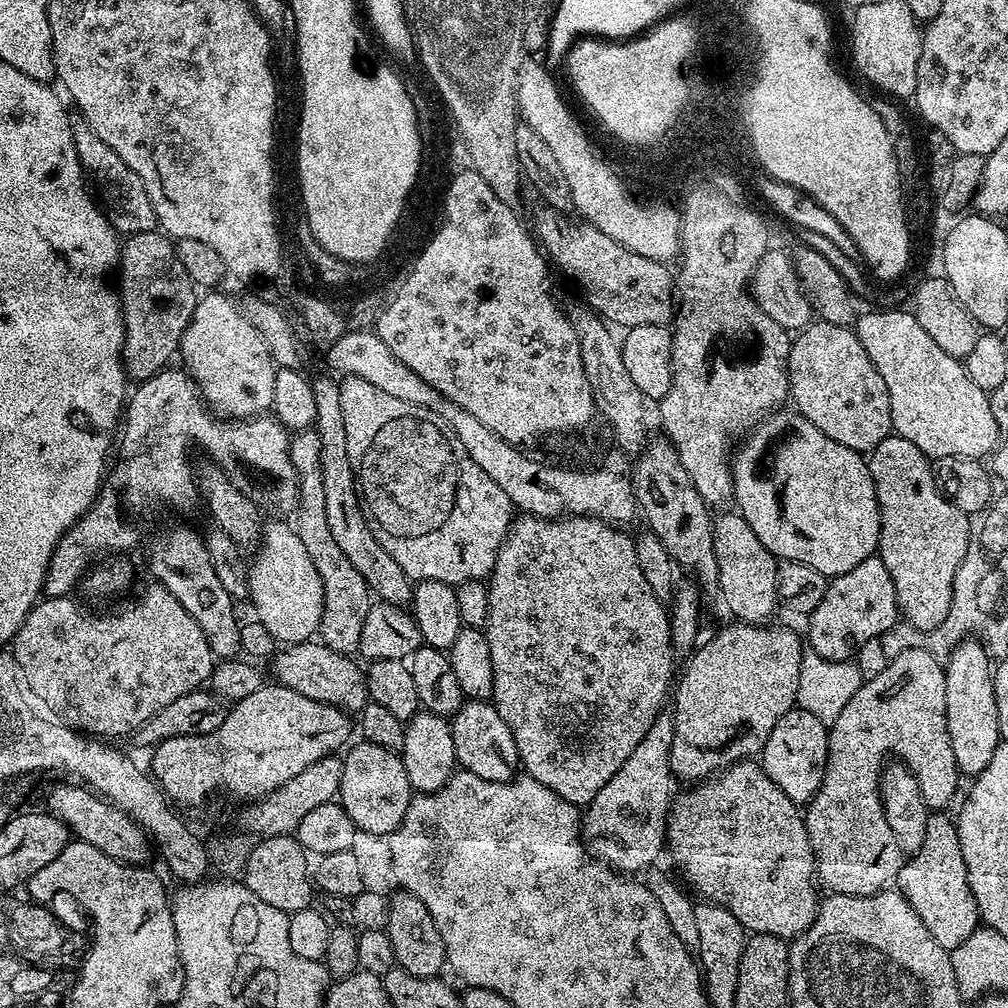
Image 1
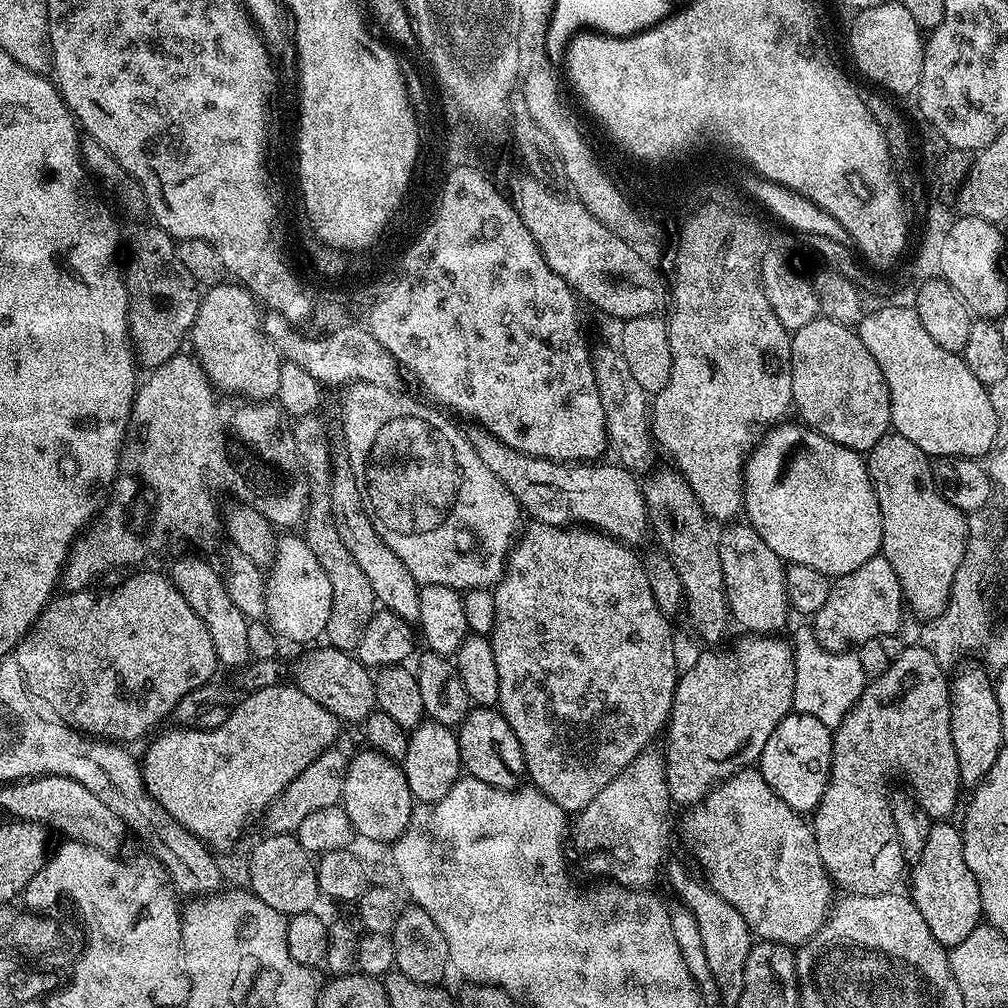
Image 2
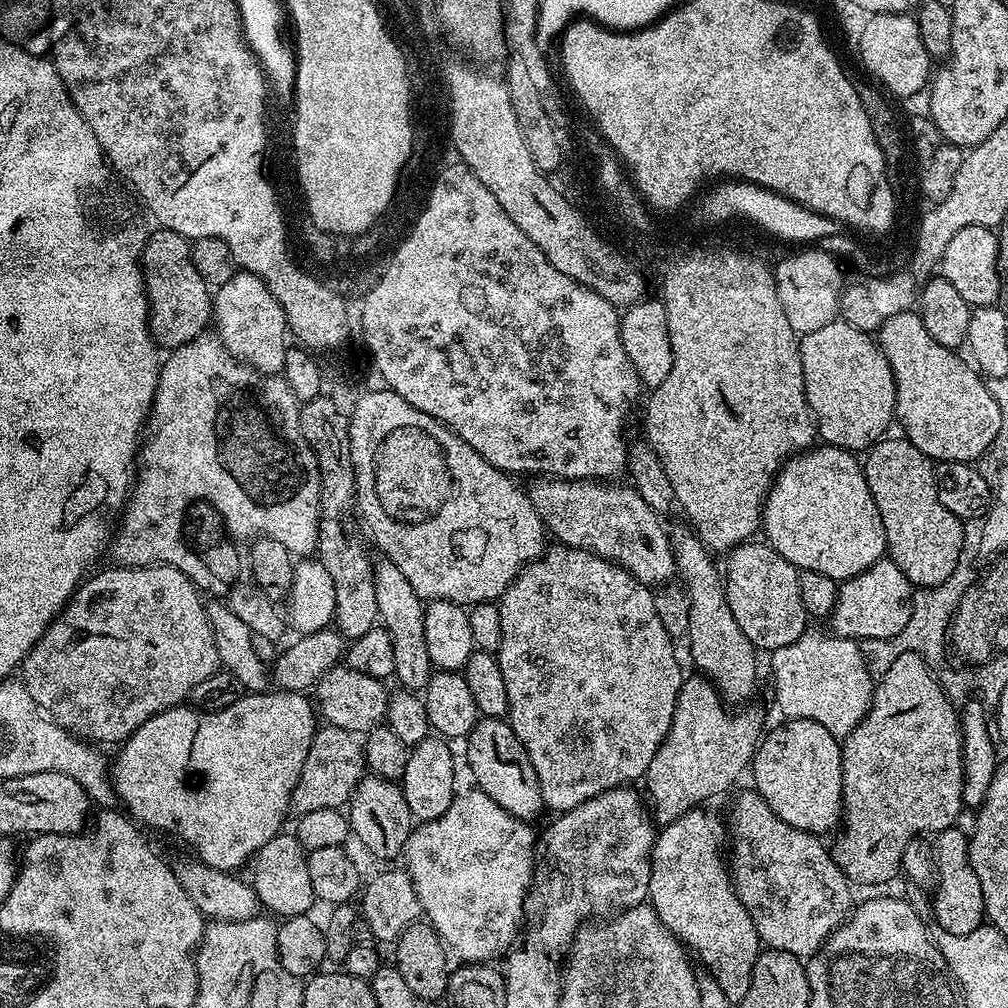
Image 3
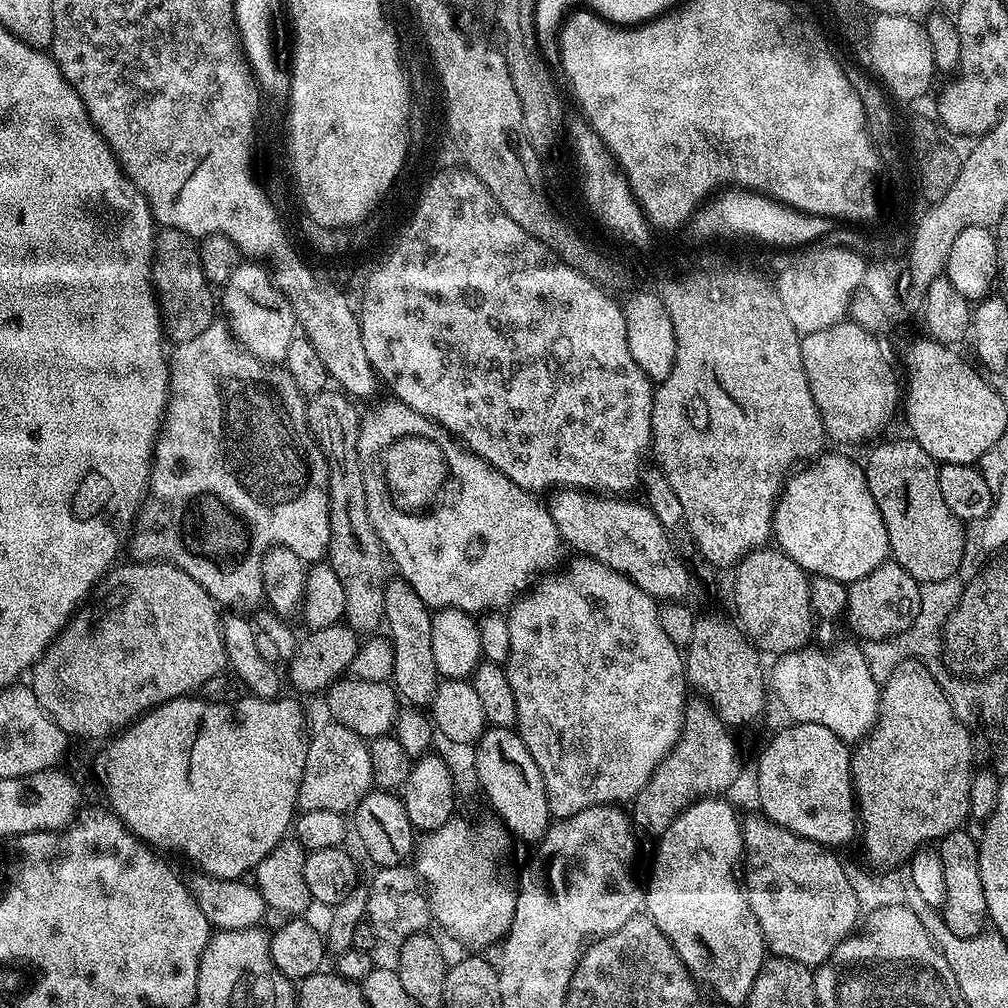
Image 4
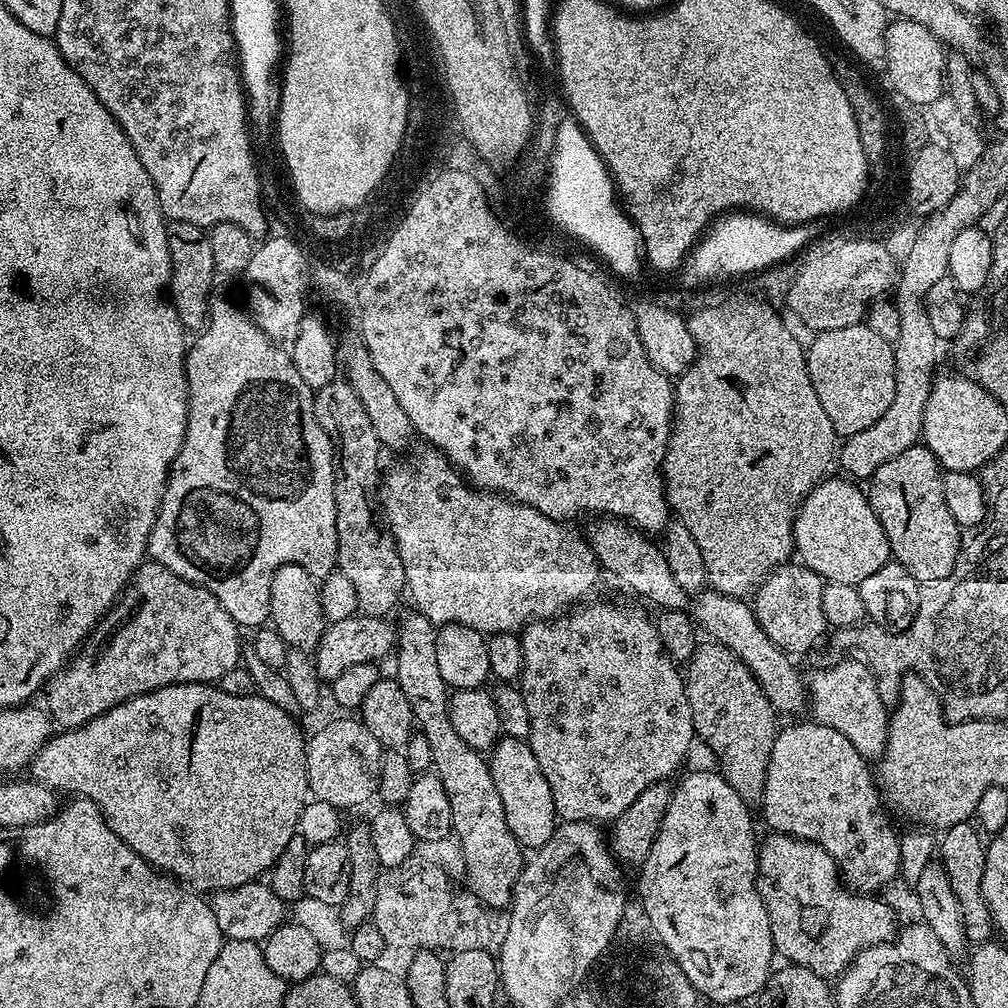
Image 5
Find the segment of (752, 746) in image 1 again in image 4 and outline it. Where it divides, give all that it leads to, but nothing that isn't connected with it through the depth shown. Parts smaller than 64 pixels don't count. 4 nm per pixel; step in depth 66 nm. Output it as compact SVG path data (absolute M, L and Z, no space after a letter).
M693 699L685 707L684 732L667 758L656 767L654 774L650 774L646 786L642 786L630 801L630 820L639 831L641 828L652 838L660 837L691 798L723 793L723 788L735 782L740 772L740 760L728 732L729 729L701 699Z

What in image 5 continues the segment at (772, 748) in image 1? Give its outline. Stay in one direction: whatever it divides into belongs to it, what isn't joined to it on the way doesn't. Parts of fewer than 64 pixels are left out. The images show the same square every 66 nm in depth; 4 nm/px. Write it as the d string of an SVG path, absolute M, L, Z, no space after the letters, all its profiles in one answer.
M809 723L792 724L777 731L774 750L770 750L770 766L766 770L762 805L764 820L772 832L784 832L822 846L822 850L836 860L840 875L849 889L861 894L879 893L879 888L886 887L892 879L896 880L901 875L900 836L888 821L889 813L882 793L876 787L873 769L845 735L828 725Z

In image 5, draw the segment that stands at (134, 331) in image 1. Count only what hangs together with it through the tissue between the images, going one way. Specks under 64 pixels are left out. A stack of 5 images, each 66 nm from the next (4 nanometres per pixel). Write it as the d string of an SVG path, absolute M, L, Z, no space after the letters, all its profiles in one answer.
M173 220L167 225L167 248L173 268L169 275L168 296L185 329L199 329L207 321L209 298L214 290L212 280L216 278L210 242L207 233L193 223Z

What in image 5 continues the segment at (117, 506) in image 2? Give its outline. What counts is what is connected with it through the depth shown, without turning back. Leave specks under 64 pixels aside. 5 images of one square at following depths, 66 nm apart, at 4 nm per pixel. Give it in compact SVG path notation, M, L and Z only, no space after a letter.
M219 290L213 291L208 304L210 315L207 317L206 323L203 325L200 337L196 341L189 343L186 348L184 357L184 369L188 375L188 421L186 422L186 430L184 431L184 441L178 450L178 454L172 460L172 467L168 470L168 480L164 483L164 493L160 499L160 508L156 512L156 521L154 522L150 534L148 535L147 555L151 557L155 563L166 566L166 570L174 570L174 574L178 574L178 578L182 578L191 584L202 586L206 590L210 590L210 594L214 594L214 598L218 598L218 602L222 602L222 610L226 610L226 614L230 614L230 618L234 618L234 622L244 630L256 630L261 626L267 625L270 620L270 578L274 574L274 570L278 570L280 564L300 564L306 569L310 575L317 578L329 576L336 568L336 555L338 554L338 530L336 529L336 503L334 502L334 482L336 481L336 458L332 450L332 439L326 434L326 430L322 430L322 426L318 422L318 418L314 414L314 402L312 397L314 390L310 386L306 386L306 382L302 382L302 374L298 374L298 370L294 366L291 355L287 351L284 352L277 341L269 338L257 324L252 320L251 315L247 311L236 309L236 304L224 292Z

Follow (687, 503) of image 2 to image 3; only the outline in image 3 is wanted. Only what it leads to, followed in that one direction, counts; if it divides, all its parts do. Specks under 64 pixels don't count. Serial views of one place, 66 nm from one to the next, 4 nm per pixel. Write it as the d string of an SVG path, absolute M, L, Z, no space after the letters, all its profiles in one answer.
M691 527L672 528L670 539L678 580L690 601L690 626L686 643L696 663L695 671L711 682L725 705L744 704L756 692L758 650L750 638L742 634L742 626L734 622L734 614L730 614L724 593L724 577L718 564L716 568L717 557L696 537Z

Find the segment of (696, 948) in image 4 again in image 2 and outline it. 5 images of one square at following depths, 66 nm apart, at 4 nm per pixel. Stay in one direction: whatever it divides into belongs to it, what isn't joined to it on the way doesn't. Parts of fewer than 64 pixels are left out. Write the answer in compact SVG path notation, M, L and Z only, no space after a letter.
M676 864L669 870L672 888L680 900L692 911L696 928L700 931L700 944L704 947L704 960L712 971L712 980L728 1006L735 1006L742 998L742 982L746 982L746 954L750 954L754 943L752 931L746 926L742 914L730 906L730 902L715 892L703 879L695 880L682 865Z

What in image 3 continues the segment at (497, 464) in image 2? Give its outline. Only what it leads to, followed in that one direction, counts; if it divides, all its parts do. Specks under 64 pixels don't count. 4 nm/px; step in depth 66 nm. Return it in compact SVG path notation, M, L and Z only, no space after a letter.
M540 478L534 483L528 490L531 504L547 522L549 533L553 533L559 543L584 548L619 564L649 586L665 585L671 577L675 577L676 560L667 529L664 530L659 513L650 509L631 485L555 478Z

